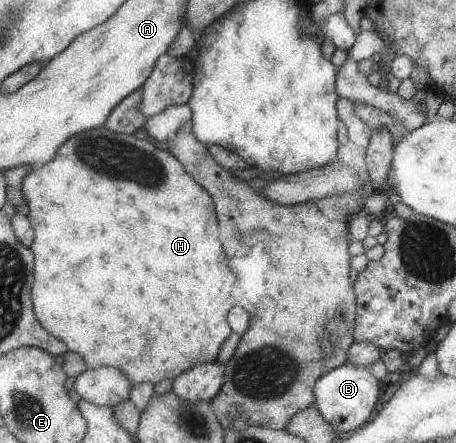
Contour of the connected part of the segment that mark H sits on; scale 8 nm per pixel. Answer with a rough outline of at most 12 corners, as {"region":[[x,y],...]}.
{"region":[[104,126],[24,179],[34,306],[88,369],[212,362],[212,200]]}

